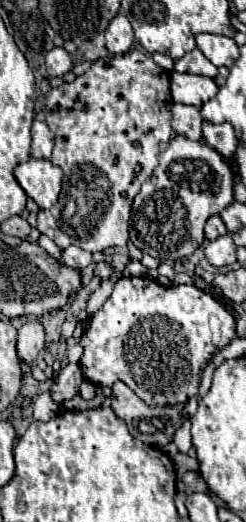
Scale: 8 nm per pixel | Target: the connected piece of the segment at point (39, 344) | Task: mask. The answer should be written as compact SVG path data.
M28 321L18 329L16 355L22 363L32 365L44 351L44 327L40 321Z

